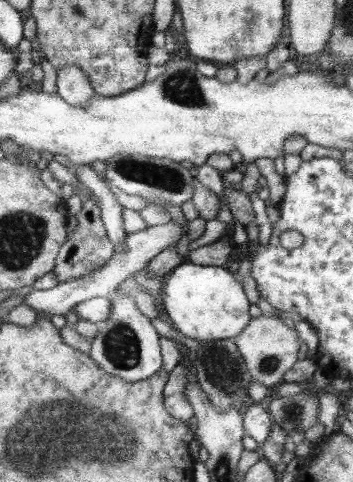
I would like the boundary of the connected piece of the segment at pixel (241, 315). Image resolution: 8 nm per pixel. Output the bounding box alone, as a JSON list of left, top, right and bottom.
[163,261,252,342]

